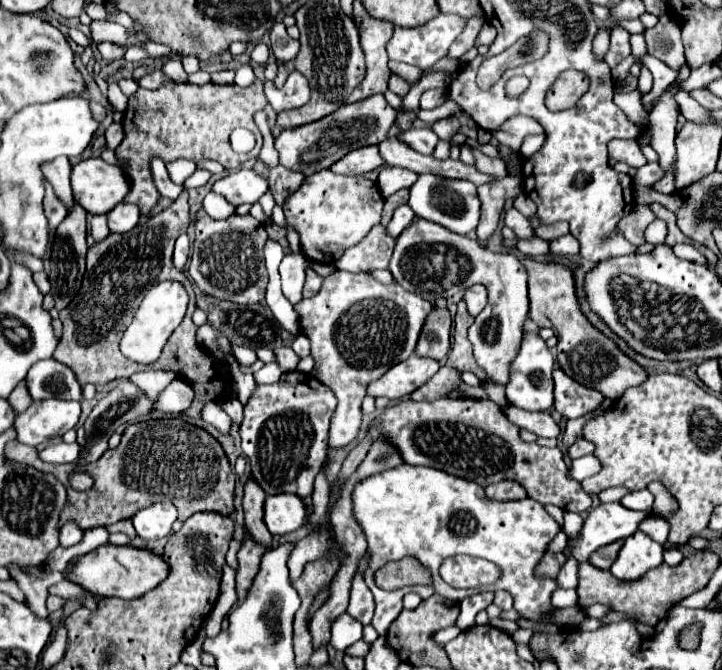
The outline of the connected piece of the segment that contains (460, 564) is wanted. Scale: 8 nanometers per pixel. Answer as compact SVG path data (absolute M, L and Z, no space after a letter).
M451 556L441 564L441 578L453 588L477 588L499 580L499 566L483 558Z

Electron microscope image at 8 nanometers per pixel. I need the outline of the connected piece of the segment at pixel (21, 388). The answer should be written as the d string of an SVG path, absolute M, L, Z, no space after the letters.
M21 382L21 384L11 392L11 396L9 396L9 404L13 406L13 410L15 410L17 414L19 414L21 410L25 410L31 402L33 402L33 400L31 400L31 396L29 396L29 392L27 392L25 382Z

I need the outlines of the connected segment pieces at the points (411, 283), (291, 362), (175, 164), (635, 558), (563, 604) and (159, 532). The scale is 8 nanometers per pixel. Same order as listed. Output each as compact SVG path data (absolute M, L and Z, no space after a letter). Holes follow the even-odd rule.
M419 220L405 228L397 240L389 270L397 284L405 290L427 298L435 304L435 296L451 294L451 280L457 282L463 278L463 286L485 284L489 290L489 302L475 318L469 328L469 342L473 344L473 354L477 364L487 374L487 384L507 386L509 366L519 350L519 340L523 338L523 324L529 316L529 298L527 298L527 272L515 254L497 254L481 246L477 240L455 234L435 222ZM451 272L451 280L447 274Z
M275 348L273 350L275 358L277 358L277 364L283 372L291 372L297 368L297 362L299 362L299 356L291 350L291 348Z
M173 160L173 162L167 162L167 170L169 170L169 176L175 184L183 184L193 172L195 172L197 164L191 162L191 160Z
M635 532L619 550L615 564L611 566L611 574L619 580L641 578L648 570L663 562L664 550L663 544L655 542L647 534Z
M559 588L557 592L553 592L553 600L555 606L559 608L567 608L567 606L575 606L577 604L577 592L575 590L563 590Z
M159 502L149 508L139 510L133 516L137 536L143 540L159 540L171 532L173 522L177 520L177 508L171 502Z

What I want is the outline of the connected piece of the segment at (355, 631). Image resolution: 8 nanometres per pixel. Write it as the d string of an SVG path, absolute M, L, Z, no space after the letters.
M347 612L341 614L335 622L333 622L333 628L331 628L331 646L335 650L345 650L349 648L353 642L361 640L361 634L363 634L363 626L351 618Z

